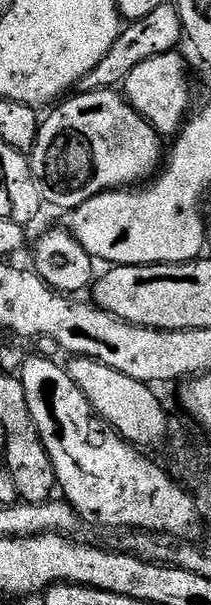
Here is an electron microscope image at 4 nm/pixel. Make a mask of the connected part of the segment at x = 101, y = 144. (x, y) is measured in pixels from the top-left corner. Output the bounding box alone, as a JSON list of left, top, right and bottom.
[32,88,164,210]

